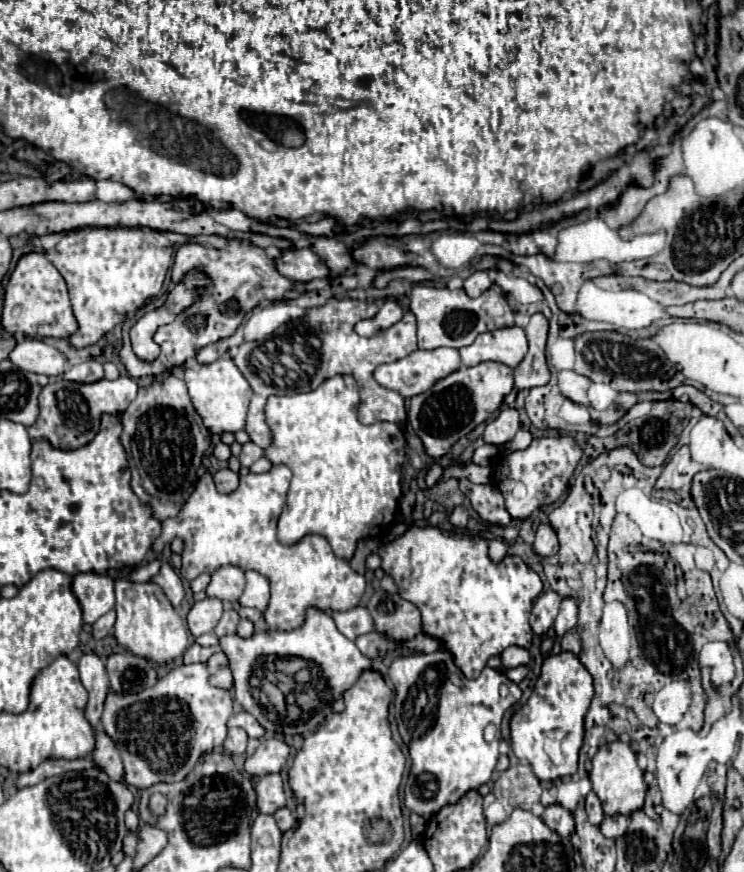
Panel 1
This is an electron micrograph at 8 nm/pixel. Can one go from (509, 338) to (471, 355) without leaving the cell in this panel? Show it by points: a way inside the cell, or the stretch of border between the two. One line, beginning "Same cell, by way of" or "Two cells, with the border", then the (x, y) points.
Same cell, by way of (489, 348)

